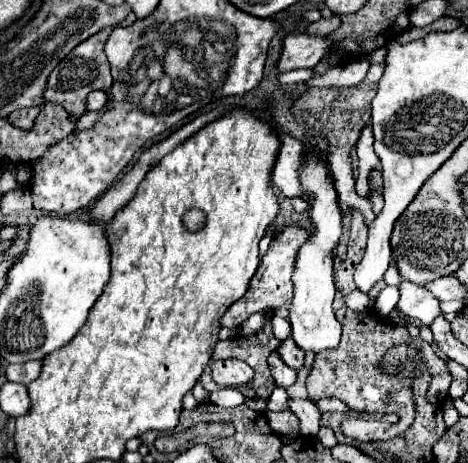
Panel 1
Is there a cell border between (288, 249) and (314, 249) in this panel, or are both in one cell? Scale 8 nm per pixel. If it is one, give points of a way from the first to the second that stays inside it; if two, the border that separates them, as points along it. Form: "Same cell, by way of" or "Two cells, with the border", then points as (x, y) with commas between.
Two cells, with the border (289, 304), (294, 298), (292, 277), (295, 271), (296, 259), (302, 245), (305, 245), (310, 240), (311, 232)

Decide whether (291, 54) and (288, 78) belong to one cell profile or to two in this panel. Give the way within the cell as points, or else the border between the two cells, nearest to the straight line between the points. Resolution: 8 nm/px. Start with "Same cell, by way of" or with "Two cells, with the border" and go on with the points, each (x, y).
Two cells, with the border (279, 73), (285, 73), (288, 71), (295, 71), (300, 69), (313, 70)

